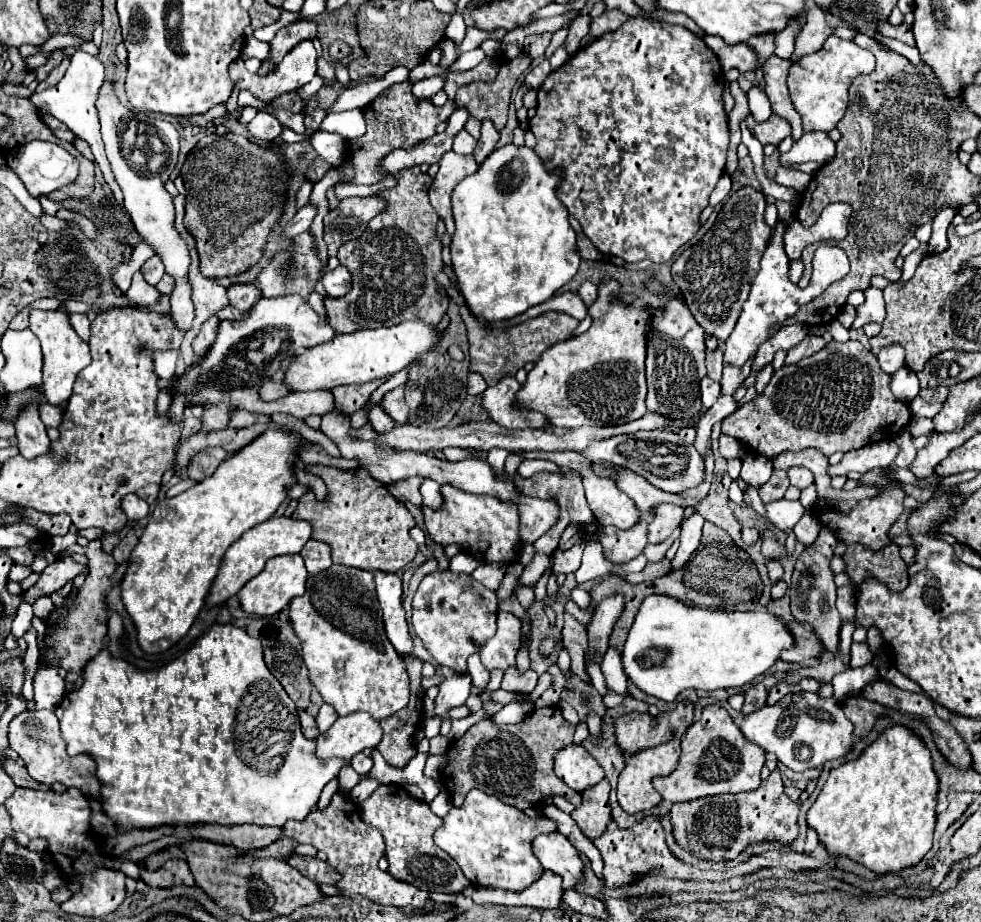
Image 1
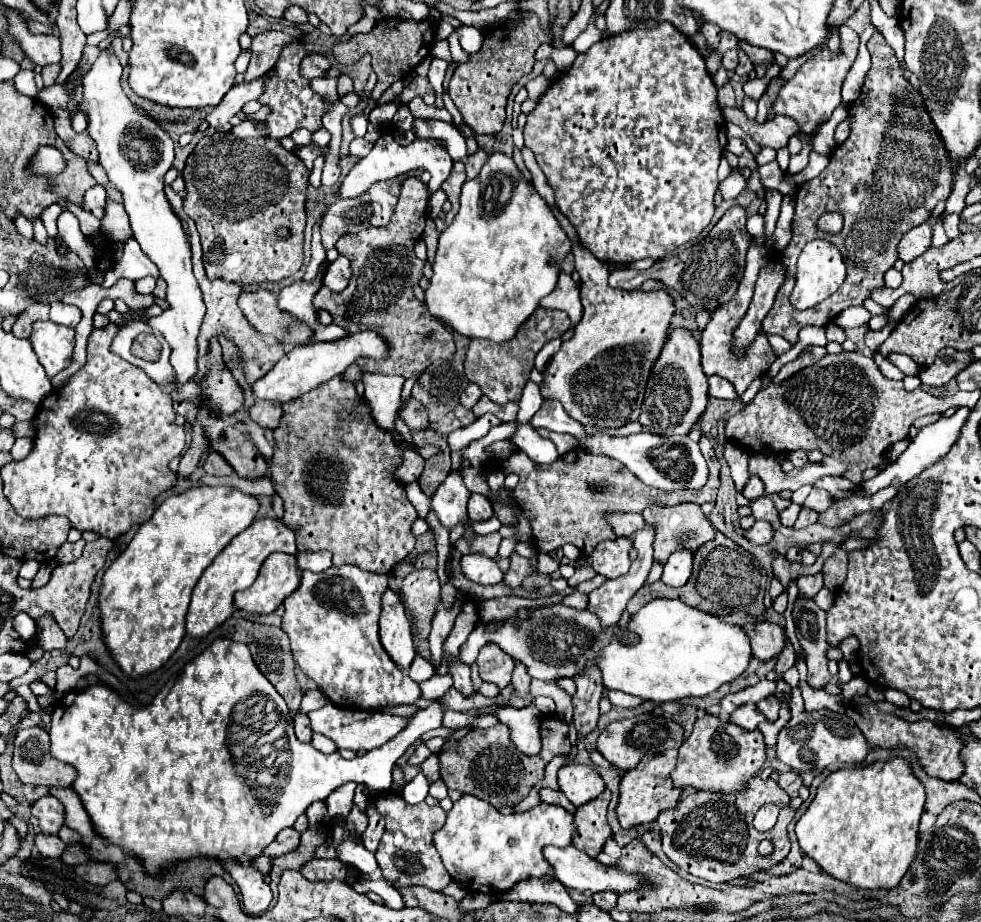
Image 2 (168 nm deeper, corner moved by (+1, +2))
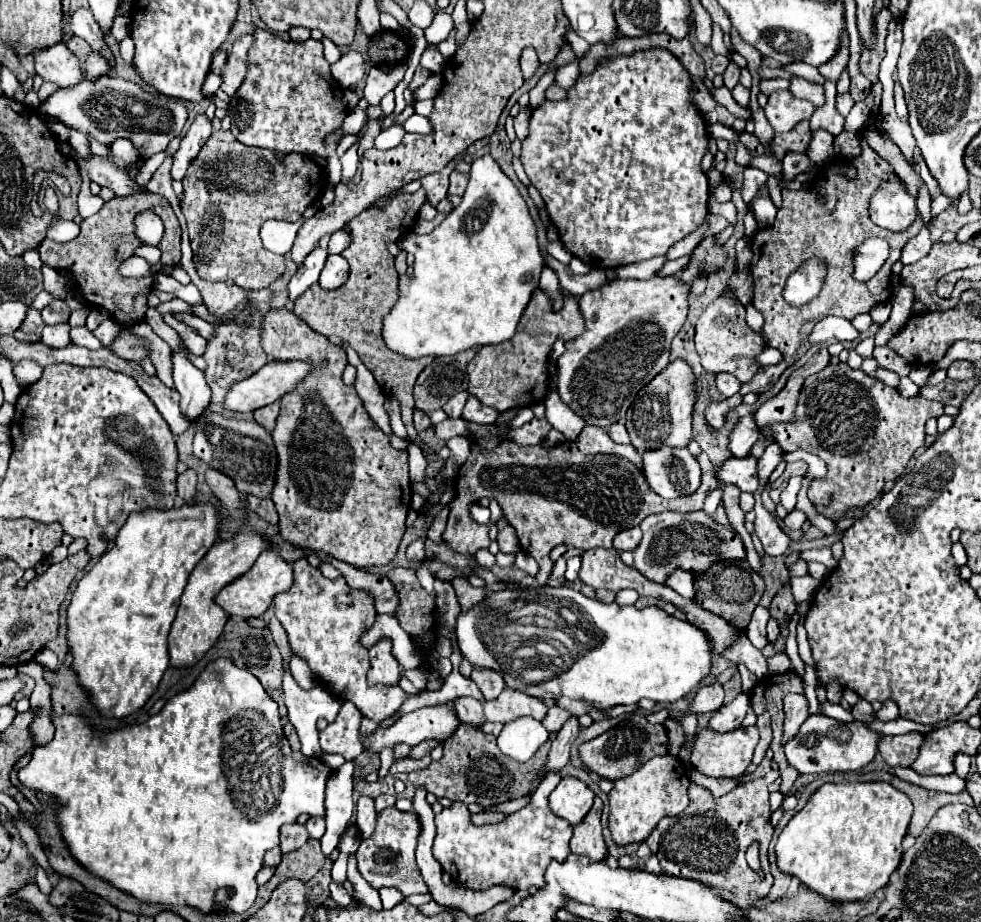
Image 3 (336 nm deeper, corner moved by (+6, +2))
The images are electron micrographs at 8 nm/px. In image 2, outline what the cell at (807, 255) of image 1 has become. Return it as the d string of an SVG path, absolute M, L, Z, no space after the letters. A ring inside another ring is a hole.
M879 32L873 34L867 42L867 50L871 52L871 62L873 64L871 64L871 70L867 72L865 84L861 88L861 96L855 102L849 104L847 120L851 124L851 134L843 144L839 144L835 148L835 152L831 154L829 166L817 178L805 182L799 188L797 202L795 202L795 216L793 216L793 240L781 252L781 256L777 256L781 260L781 264L787 268L787 280L781 286L781 290L777 292L775 304L769 310L769 314L765 316L761 330L765 334L779 334L779 336L787 338L791 344L797 342L797 332L803 326L827 326L841 310L845 310L849 306L863 304L863 300L869 296L869 292L873 288L883 286L883 274L887 270L891 270L895 260L897 260L899 240L911 228L927 222L931 210L939 202L945 202L951 196L951 190L953 190L953 180L955 180L957 166L947 156L943 138L939 136L939 132L935 132L935 124L933 124L927 108L923 106L919 90L913 88L913 84L909 82L909 78L901 70L899 60L897 60L893 48L885 42L883 34L879 34ZM823 212L839 212L843 216L845 224L843 224L843 230L839 234L825 234L825 232L819 232L815 228L817 218ZM815 238L825 238L839 248L839 252L843 254L845 264L847 264L847 278L835 294L831 294L827 300L817 304L815 308L797 310L789 302L791 290L795 286L797 258L799 258L803 246L807 242L815 240Z

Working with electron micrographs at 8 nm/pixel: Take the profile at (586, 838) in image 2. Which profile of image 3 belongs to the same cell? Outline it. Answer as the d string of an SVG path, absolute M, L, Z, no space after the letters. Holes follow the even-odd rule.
M596 796L592 810L586 814L586 818L578 826L574 826L574 836L570 840L572 854L586 856L594 862L602 862L608 856L608 850L602 838L600 814L602 814L602 800Z

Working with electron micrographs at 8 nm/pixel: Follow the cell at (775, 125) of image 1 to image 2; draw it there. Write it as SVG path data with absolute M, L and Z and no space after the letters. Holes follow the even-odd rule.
M723 108L723 116L727 122L733 122L741 130L745 130L759 146L769 146L775 150L787 146L787 140L793 134L799 134L797 122L787 116L775 116L773 120L767 120L763 124L749 120L741 108Z

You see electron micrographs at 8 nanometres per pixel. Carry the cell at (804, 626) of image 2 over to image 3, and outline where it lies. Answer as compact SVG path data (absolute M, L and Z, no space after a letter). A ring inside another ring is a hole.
M790 696L784 700L784 732L782 732L782 744L792 740L798 734L800 724L808 718L808 704L804 696Z

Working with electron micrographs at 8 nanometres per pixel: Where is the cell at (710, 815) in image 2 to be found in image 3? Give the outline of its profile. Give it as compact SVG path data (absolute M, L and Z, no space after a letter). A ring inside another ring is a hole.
M778 770L768 772L764 778L738 784L722 798L714 798L706 788L692 784L688 788L690 804L684 812L672 818L662 818L658 828L650 834L646 844L658 858L662 870L672 876L696 878L698 882L712 884L718 890L732 892L738 900L766 898L772 886L772 874L768 866L768 844L772 836L768 784L780 776ZM750 844L760 844L760 868L762 876L746 862L746 850Z

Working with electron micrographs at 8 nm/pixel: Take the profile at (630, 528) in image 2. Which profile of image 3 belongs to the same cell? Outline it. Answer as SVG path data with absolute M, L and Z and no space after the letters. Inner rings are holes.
M630 528L630 530L624 530L620 532L616 538L614 538L614 548L618 552L622 550L634 550L642 540L642 530L640 528Z

